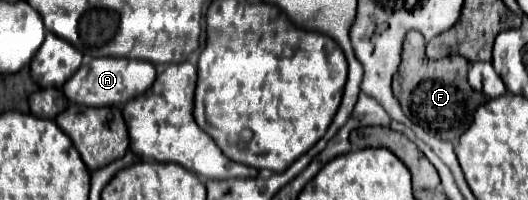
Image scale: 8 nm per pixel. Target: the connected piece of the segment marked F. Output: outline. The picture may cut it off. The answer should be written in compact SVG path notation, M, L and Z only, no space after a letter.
M415 31L409 33L403 43L401 67L393 81L393 91L401 101L403 113L411 121L419 123L427 131L431 129L429 131L431 135L435 131L441 139L455 143L469 129L475 109L489 99L487 95L471 89L471 85L467 83L467 71L469 71L469 61L459 55L443 57L439 61L427 59L425 39L421 33Z

